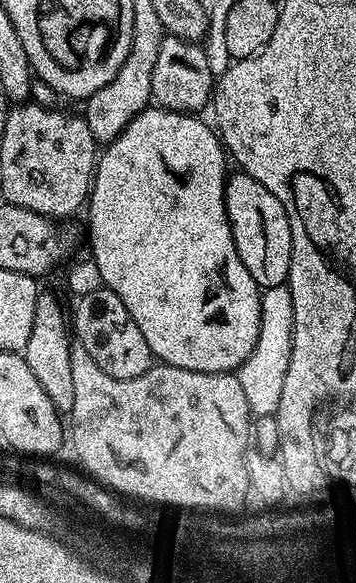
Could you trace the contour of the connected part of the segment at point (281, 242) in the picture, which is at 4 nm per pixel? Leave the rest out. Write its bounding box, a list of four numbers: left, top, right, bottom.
[224,173,291,289]

